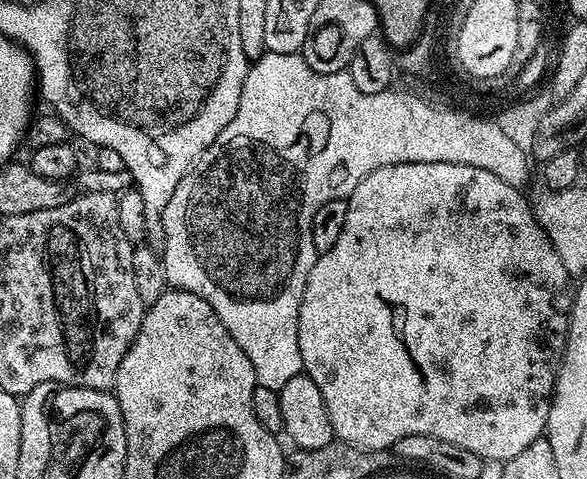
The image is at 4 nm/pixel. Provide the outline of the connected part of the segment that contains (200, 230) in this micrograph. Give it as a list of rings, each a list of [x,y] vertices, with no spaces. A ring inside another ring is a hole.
[[[265,51],[264,54],[251,64],[246,73],[246,81],[242,85],[242,97],[238,101],[238,113],[234,113],[234,117],[230,121],[230,125],[226,125],[226,129],[222,129],[222,133],[218,133],[215,141],[209,145],[205,151],[200,154],[199,159],[193,165],[192,170],[184,174],[184,180],[174,189],[174,197],[170,197],[170,205],[166,205],[164,210],[164,228],[166,229],[166,245],[162,252],[165,277],[167,286],[177,291],[189,291],[198,297],[202,297],[202,301],[206,301],[206,305],[210,305],[210,309],[214,309],[214,313],[218,317],[218,321],[222,321],[222,325],[226,325],[226,329],[230,333],[230,337],[234,337],[234,341],[238,341],[238,349],[242,349],[242,353],[246,353],[246,358],[249,359],[250,365],[254,365],[254,377],[257,384],[271,391],[279,392],[282,385],[286,385],[286,381],[290,381],[290,377],[298,377],[304,370],[304,362],[302,361],[302,353],[298,349],[298,313],[302,305],[302,293],[306,289],[306,277],[310,273],[310,269],[316,264],[316,256],[318,252],[314,249],[314,241],[312,240],[312,226],[314,225],[314,213],[318,213],[318,209],[322,209],[322,205],[326,205],[326,201],[334,201],[335,199],[347,200],[352,194],[352,190],[358,185],[358,181],[362,181],[362,177],[366,177],[374,169],[385,167],[386,165],[398,165],[399,163],[457,163],[458,165],[474,165],[478,169],[486,169],[490,173],[494,173],[494,177],[502,177],[502,181],[509,183],[511,187],[523,188],[524,172],[526,166],[523,163],[523,156],[512,143],[505,139],[500,131],[434,131],[434,125],[424,125],[426,117],[374,117],[374,115],[396,115],[396,107],[388,107],[388,103],[382,103],[382,93],[362,93],[362,89],[358,89],[352,80],[351,70],[345,69],[338,73],[318,73],[314,69],[310,69],[310,65],[306,65],[303,54],[291,55],[290,53],[274,53],[273,51]]]

